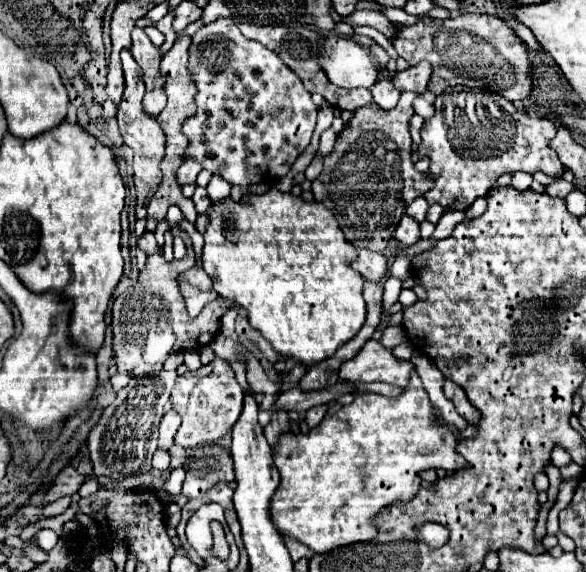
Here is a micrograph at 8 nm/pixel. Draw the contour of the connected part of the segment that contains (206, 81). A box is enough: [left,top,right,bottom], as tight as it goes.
[183,19,317,187]

